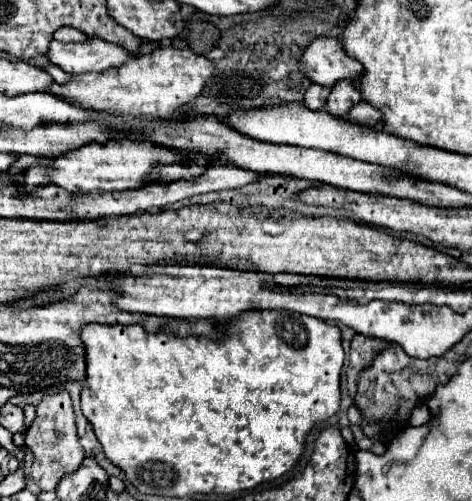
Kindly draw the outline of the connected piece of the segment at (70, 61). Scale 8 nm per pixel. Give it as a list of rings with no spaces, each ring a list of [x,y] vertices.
[[[53,39],[45,57],[71,75],[117,67],[131,59],[131,55],[125,55],[119,45],[101,39],[89,39],[83,43],[61,43]]]

